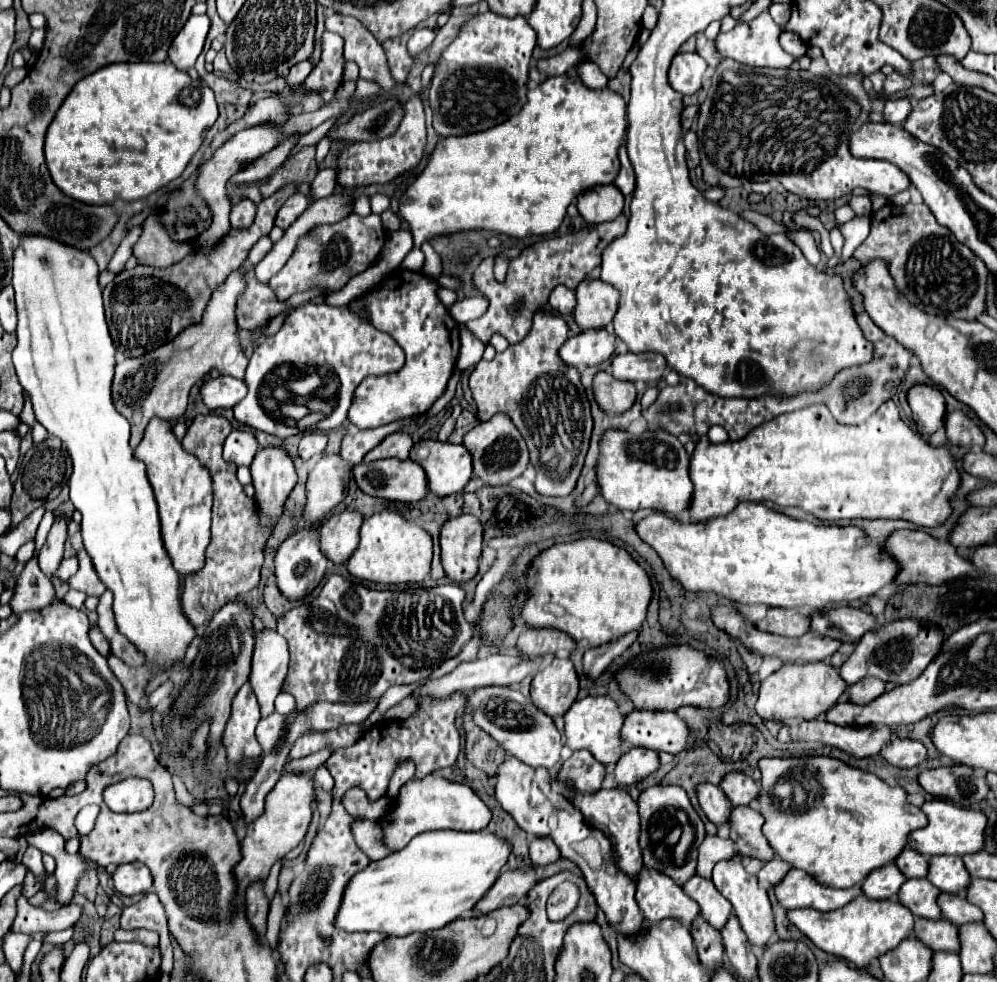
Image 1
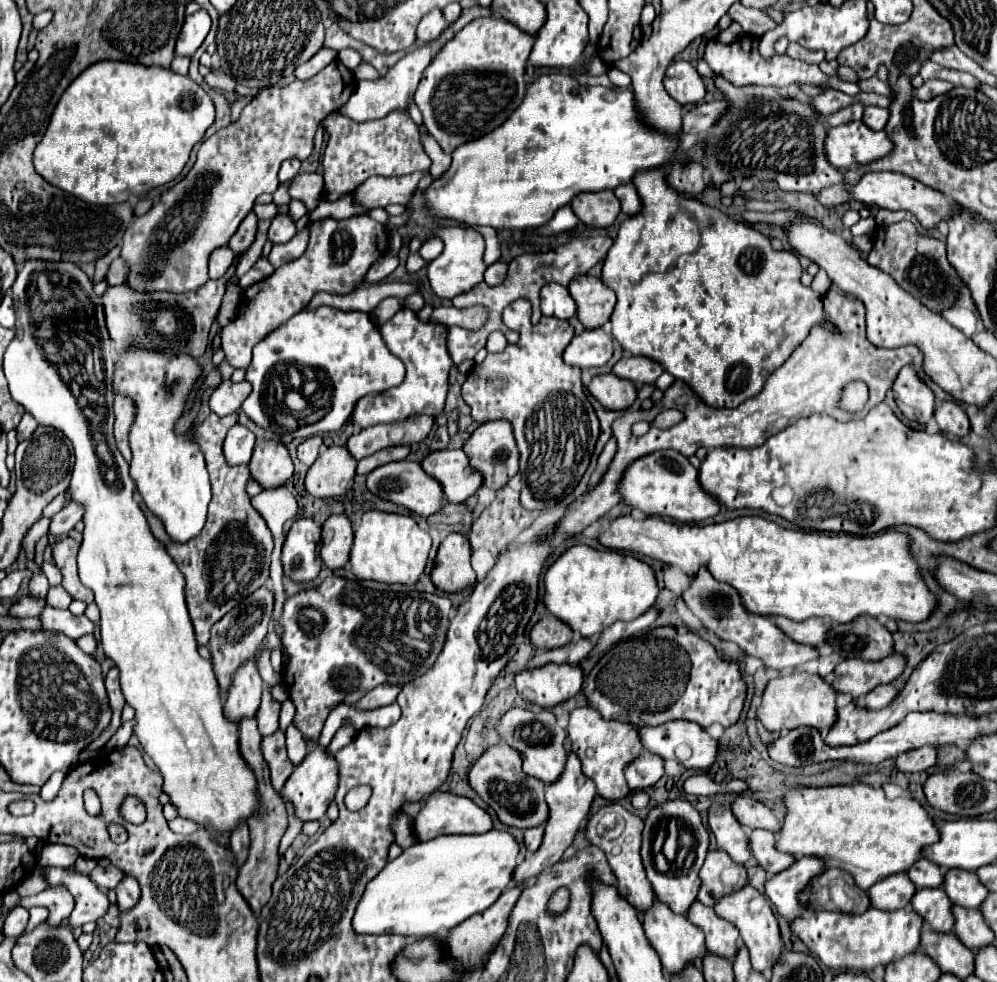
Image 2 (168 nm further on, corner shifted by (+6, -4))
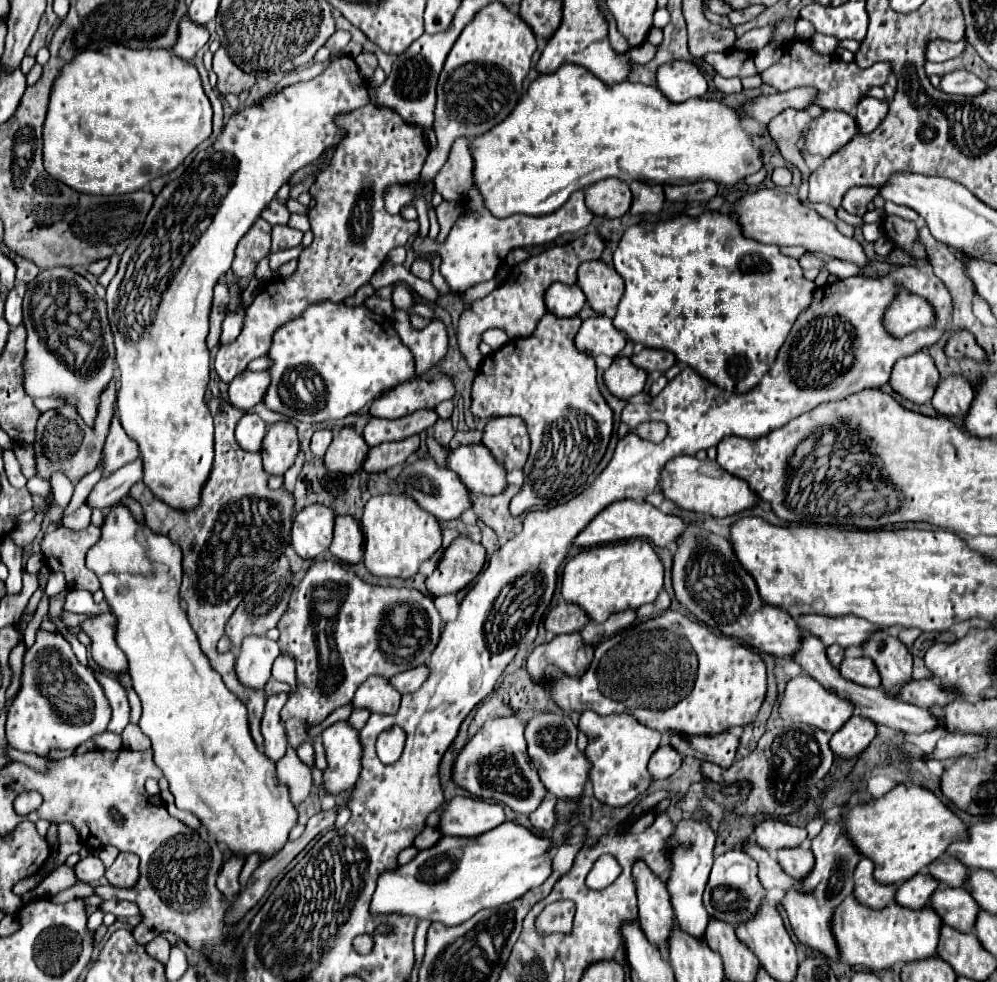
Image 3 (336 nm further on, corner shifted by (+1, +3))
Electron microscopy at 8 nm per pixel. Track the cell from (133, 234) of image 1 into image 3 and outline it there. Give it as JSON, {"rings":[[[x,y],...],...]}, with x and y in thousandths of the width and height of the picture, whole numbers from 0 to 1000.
{"rings":[[[343,57],[331,63],[331,67],[319,75],[317,79],[309,81],[309,84],[297,84],[291,86],[287,90],[283,90],[281,94],[263,100],[261,104],[247,108],[241,114],[235,114],[229,122],[229,126],[225,128],[223,136],[215,143],[215,147],[211,147],[207,153],[201,153],[193,167],[187,171],[187,175],[169,185],[162,196],[156,200],[152,216],[148,216],[148,224],[144,226],[144,232],[140,234],[140,240],[136,240],[136,244],[124,255],[118,277],[114,281],[114,285],[108,289],[106,293],[106,308],[108,308],[108,326],[114,338],[114,350],[116,350],[116,369],[118,369],[118,377],[120,377],[120,395],[118,395],[118,426],[122,430],[122,436],[126,438],[126,442],[138,450],[140,454],[140,466],[144,470],[144,487],[142,491],[150,497],[150,501],[154,501],[154,505],[162,507],[164,511],[169,511],[173,517],[183,519],[183,521],[191,521],[193,517],[197,517],[201,513],[201,505],[205,499],[205,493],[209,491],[211,479],[213,479],[213,468],[215,468],[215,432],[213,432],[213,424],[209,420],[205,401],[211,389],[211,356],[207,352],[207,342],[209,342],[209,320],[211,320],[211,312],[213,312],[213,293],[219,287],[221,281],[225,281],[235,265],[235,255],[237,248],[241,246],[241,242],[249,236],[249,232],[255,228],[255,224],[261,220],[261,216],[265,214],[265,210],[277,200],[277,196],[281,193],[281,189],[301,171],[315,167],[321,157],[329,151],[329,149],[337,149],[343,141],[341,130],[335,126],[335,118],[339,114],[351,114],[357,110],[367,108],[369,102],[369,90],[365,84],[365,77],[359,73],[357,63],[351,57]]]}

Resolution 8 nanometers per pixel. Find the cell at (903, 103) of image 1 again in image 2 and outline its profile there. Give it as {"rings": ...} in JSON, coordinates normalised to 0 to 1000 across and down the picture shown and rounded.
{"rings":[[[870,107],[866,113],[866,125],[876,133],[884,133],[890,127],[890,117],[892,117],[890,111]]]}

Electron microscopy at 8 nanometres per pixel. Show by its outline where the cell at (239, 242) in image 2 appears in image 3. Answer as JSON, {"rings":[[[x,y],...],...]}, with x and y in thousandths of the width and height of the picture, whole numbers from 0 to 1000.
{"rings":[[[259,222],[253,232],[247,236],[245,244],[241,244],[237,253],[237,261],[233,267],[233,277],[237,283],[247,283],[255,279],[257,269],[271,255],[271,228],[265,222]]]}

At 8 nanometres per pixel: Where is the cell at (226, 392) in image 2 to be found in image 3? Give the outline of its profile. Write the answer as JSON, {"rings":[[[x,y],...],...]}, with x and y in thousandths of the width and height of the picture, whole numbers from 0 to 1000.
{"rings":[[[245,377],[229,391],[229,407],[235,415],[251,418],[263,409],[263,403],[271,391],[269,379],[251,379]]]}

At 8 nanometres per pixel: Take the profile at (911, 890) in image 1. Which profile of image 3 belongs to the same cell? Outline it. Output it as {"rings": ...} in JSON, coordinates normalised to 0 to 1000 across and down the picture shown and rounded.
{"rings":[[[941,904],[933,912],[933,923],[939,927],[939,931],[945,935],[947,941],[963,947],[963,949],[975,949],[979,931],[983,923],[967,908],[967,904]]]}

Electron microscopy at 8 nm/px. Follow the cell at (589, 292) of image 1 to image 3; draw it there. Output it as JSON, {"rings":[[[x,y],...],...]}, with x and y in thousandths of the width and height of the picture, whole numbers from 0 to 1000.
{"rings":[[[604,265],[582,269],[580,291],[588,299],[590,312],[600,320],[606,320],[608,314],[618,314],[626,299],[624,281]]]}

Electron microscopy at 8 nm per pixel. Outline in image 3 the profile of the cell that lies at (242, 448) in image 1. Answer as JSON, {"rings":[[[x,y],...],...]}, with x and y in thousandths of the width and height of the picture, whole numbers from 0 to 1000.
{"rings":[[[247,420],[237,434],[237,448],[241,456],[245,456],[247,460],[259,460],[265,442],[267,442],[267,432],[261,428],[261,424],[253,420]]]}

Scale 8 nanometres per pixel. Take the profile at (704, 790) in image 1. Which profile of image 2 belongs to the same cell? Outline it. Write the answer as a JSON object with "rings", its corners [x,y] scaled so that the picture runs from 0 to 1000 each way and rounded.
{"rings":[[[715,820],[711,824],[711,842],[725,867],[731,869],[731,873],[743,881],[753,877],[753,865],[751,865],[751,852],[749,846],[743,844],[741,836],[733,828],[733,824]]]}

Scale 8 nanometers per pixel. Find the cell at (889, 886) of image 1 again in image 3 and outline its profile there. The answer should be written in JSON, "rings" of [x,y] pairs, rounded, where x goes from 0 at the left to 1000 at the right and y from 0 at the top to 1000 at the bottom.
{"rings":[[[919,890],[915,896],[909,896],[907,900],[901,902],[897,916],[899,916],[903,923],[921,927],[921,925],[925,925],[925,923],[931,921],[933,910],[935,910],[939,904],[941,904],[941,898],[939,898],[933,890],[929,890],[929,892],[927,892],[927,890]]]}

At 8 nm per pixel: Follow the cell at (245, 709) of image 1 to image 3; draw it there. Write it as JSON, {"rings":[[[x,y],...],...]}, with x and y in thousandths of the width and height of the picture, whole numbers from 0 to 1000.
{"rings":[[[249,648],[237,670],[239,692],[253,703],[263,703],[271,692],[271,680],[279,666],[281,660],[275,652],[267,648]]]}

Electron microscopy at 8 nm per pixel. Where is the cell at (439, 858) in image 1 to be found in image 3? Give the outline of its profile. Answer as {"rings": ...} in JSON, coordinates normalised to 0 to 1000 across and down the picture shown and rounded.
{"rings":[[[510,835],[502,839],[499,843],[485,847],[485,851],[475,851],[475,853],[443,851],[433,864],[421,866],[409,880],[383,888],[373,921],[371,921],[371,929],[373,931],[417,933],[419,937],[459,943],[485,925],[499,925],[508,919],[522,914],[528,906],[542,902],[554,888],[552,886],[554,868],[550,868],[550,864],[552,864],[552,855],[540,853],[526,841],[518,837],[510,837]]]}

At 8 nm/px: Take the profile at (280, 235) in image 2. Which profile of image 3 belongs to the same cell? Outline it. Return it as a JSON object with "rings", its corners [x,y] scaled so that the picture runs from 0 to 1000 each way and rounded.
{"rings":[[[289,228],[273,230],[273,257],[299,251],[301,246],[303,246],[303,236],[301,234],[291,232]]]}

